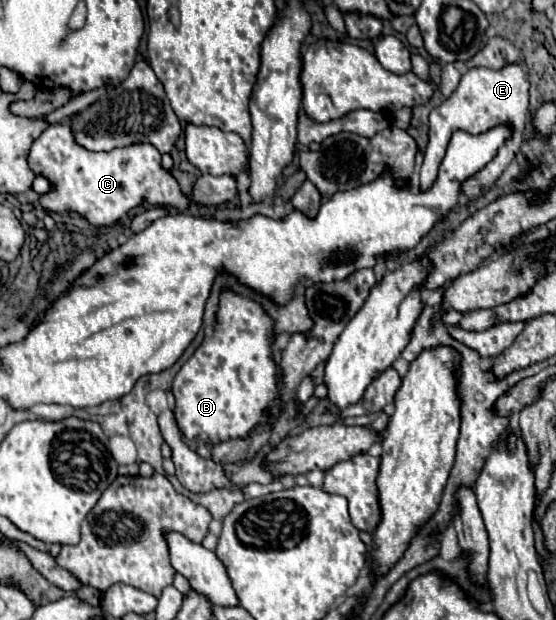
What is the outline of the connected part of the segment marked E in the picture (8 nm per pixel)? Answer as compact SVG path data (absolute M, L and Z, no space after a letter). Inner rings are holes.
M509 64L503 70L487 70L487 68L475 68L469 70L457 90L437 108L433 108L429 116L429 144L425 148L425 160L421 166L421 178L419 178L419 190L429 190L437 178L439 164L445 156L447 144L451 140L451 134L457 130L465 130L467 134L481 134L485 130L491 130L495 126L507 124L511 128L511 138L499 148L493 162L483 166L473 178L467 178L461 184L461 194L467 200L477 200L483 196L503 174L503 170L511 164L515 154L519 152L523 144L523 128L527 122L527 106L529 106L529 80L523 64Z

